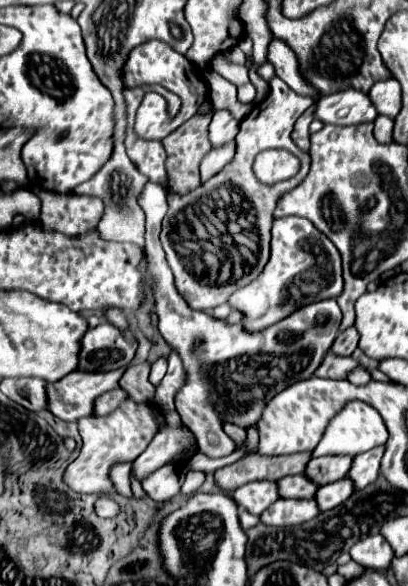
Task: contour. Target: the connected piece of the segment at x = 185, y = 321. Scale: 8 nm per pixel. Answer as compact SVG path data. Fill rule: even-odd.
M149 182L145 194L141 194L141 208L147 214L145 254L149 262L149 280L157 298L155 312L159 316L159 332L169 348L179 354L187 374L185 384L175 396L175 410L181 416L181 424L195 436L199 452L209 458L221 458L231 454L231 448L221 442L221 426L225 422L233 422L241 428L253 426L257 418L261 418L261 410L269 398L293 382L311 378L339 332L341 312L337 300L329 298L301 306L265 330L247 332L241 324L227 324L225 320L189 308L175 288L159 240L161 222L169 208L167 188Z

